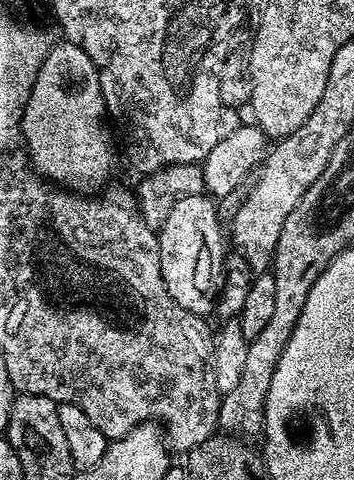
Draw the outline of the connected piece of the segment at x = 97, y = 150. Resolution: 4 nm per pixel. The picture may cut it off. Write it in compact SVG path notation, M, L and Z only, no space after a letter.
M59 40L52 45L37 72L37 80L23 106L21 138L27 145L26 157L36 174L52 184L69 187L75 192L87 192L90 186L103 186L111 174L113 163L107 158L107 138L103 138L103 118L107 105L101 92L101 80L93 60L77 44Z

